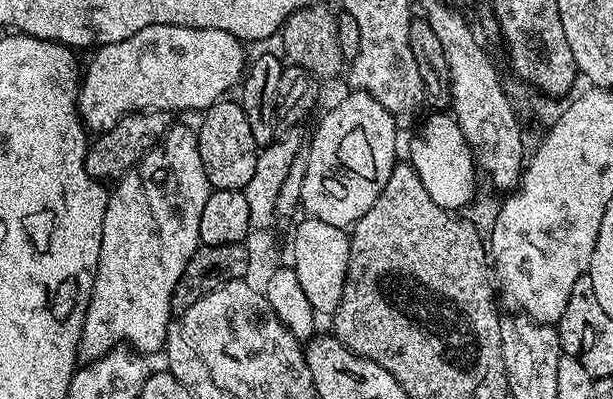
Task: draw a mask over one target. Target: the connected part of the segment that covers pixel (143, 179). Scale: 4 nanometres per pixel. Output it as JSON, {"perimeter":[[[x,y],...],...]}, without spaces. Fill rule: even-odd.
{"perimeter":[[[174,123],[165,137],[130,172],[116,181],[115,187],[103,218],[99,266],[81,331],[79,356],[85,362],[97,360],[118,346],[128,346],[141,354],[160,353],[164,349],[165,335],[171,323],[171,294],[175,294],[175,286],[179,278],[183,278],[187,262],[191,262],[202,245],[199,218],[211,191],[203,170],[203,158],[199,158],[196,131],[185,124]]]}

